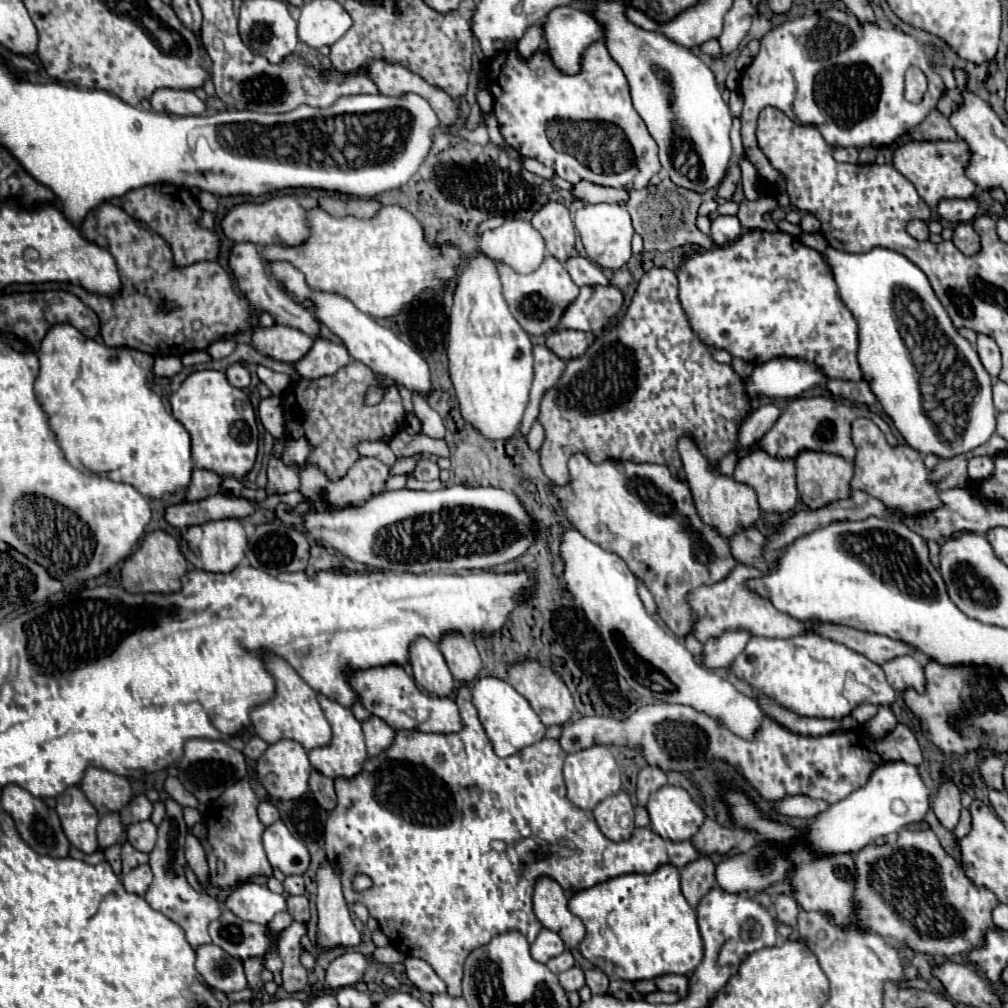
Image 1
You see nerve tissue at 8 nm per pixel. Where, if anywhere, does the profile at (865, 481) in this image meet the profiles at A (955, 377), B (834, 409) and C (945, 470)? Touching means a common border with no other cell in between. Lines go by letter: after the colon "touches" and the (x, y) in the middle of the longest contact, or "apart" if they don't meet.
A: touches (915, 449)
B: touches (876, 425)
C: touches (934, 481)

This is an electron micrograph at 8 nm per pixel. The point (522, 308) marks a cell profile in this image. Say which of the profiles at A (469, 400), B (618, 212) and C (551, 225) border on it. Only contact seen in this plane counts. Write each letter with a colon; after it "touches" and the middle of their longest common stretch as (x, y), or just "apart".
A: touches (508, 304)
B: apart
C: touches (555, 257)

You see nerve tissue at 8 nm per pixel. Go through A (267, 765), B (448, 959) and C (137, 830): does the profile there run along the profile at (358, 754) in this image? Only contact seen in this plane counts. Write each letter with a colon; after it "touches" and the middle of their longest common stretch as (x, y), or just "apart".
A: touches (308, 759)
B: touches (355, 773)
C: apart

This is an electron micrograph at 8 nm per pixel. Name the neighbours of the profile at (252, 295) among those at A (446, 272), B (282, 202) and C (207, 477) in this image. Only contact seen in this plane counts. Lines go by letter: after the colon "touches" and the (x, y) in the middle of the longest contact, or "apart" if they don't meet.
A: touches (261, 257)
B: touches (249, 241)
C: apart

